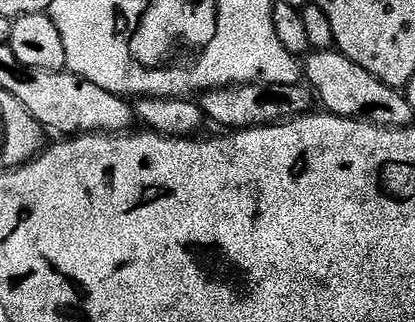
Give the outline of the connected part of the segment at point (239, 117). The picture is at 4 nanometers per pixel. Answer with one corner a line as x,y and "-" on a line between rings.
245,83
201,93
198,105
210,121
224,126
225,131
249,130
255,126
278,124
301,117
310,109
311,91
305,85
265,86
264,83

